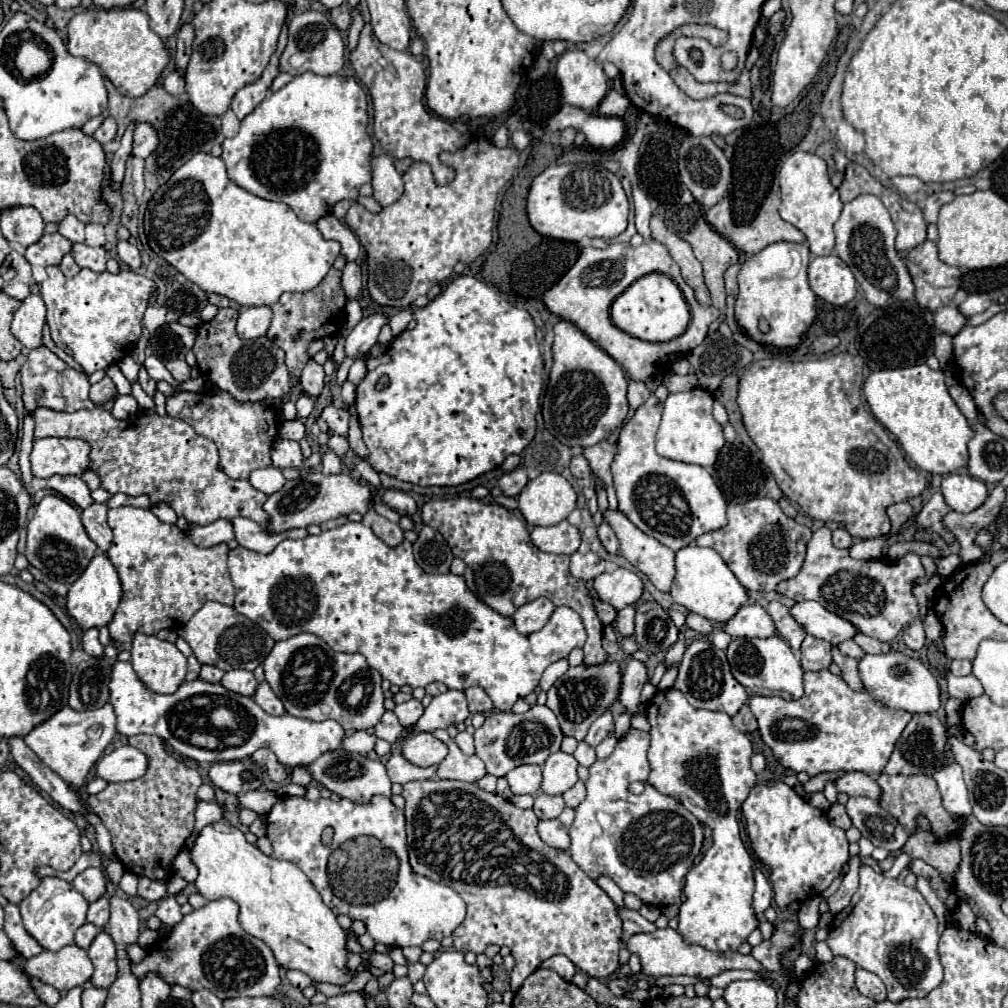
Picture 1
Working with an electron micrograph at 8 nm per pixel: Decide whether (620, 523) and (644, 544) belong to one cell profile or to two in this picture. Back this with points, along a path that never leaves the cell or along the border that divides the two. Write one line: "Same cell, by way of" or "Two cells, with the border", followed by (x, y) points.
Same cell, by way of (632, 535)

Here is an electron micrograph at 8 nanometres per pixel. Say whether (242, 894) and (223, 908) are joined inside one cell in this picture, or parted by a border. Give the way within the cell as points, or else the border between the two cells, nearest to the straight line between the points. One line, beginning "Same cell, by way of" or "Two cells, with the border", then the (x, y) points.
Two cells, with the border (207, 902), (223, 899), (224, 897), (233, 899), (238, 904), (238, 921), (244, 928), (244, 931), (264, 941), (272, 950), (280, 966)

